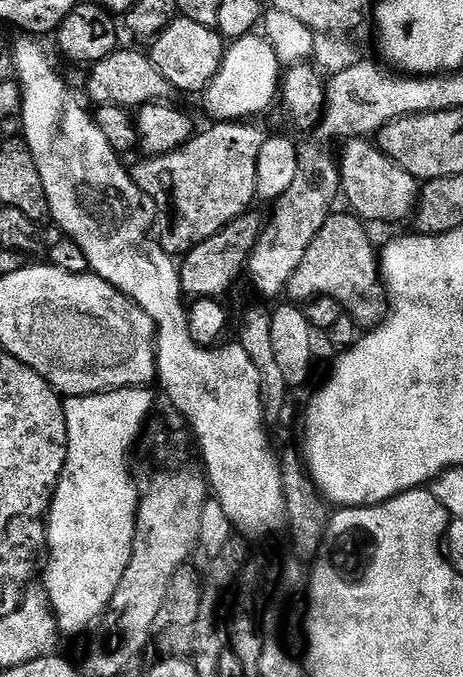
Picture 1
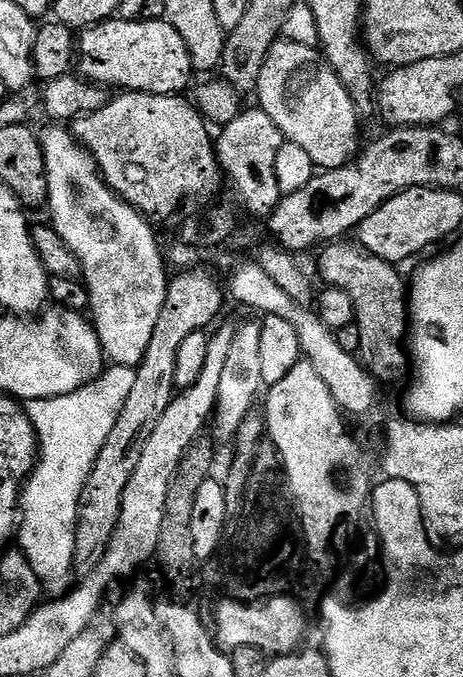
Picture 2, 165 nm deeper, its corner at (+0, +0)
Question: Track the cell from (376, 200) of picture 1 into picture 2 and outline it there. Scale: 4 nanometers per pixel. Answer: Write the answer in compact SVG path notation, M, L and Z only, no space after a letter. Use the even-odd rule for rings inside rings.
M281 38L272 47L270 54L266 54L266 66L262 66L262 74L258 78L258 86L254 93L255 99L260 99L259 111L266 113L270 122L278 126L287 143L302 146L302 150L310 154L312 163L320 170L341 168L343 164L355 160L362 148L360 116L356 113L357 101L352 99L342 81L333 79L333 76L328 61L324 59L319 47L302 46L302 42ZM328 79L332 83L332 100L318 100L330 90Z

